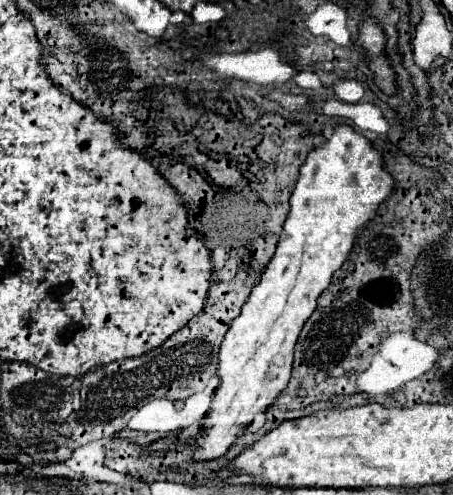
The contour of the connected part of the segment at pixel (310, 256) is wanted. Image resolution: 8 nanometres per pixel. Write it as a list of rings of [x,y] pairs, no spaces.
[[[339,125],[327,143],[309,153],[307,161],[301,165],[301,175],[291,195],[291,213],[285,221],[285,235],[281,237],[279,247],[269,261],[271,265],[267,265],[259,285],[253,287],[249,301],[243,305],[241,315],[231,323],[221,343],[217,365],[219,385],[207,411],[207,419],[201,425],[199,437],[203,441],[197,441],[199,447],[193,453],[193,461],[211,461],[223,457],[235,443],[239,431],[251,425],[257,413],[271,407],[287,387],[293,365],[293,347],[303,323],[315,311],[317,297],[329,287],[333,273],[345,263],[357,231],[375,217],[379,203],[389,197],[391,185],[393,179],[385,171],[381,155],[361,133],[355,133],[351,125]]]

